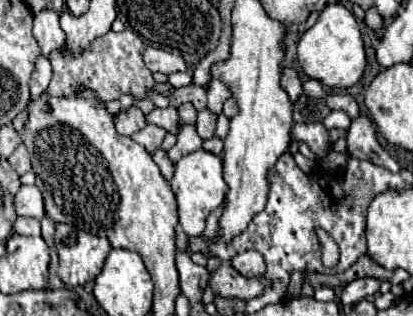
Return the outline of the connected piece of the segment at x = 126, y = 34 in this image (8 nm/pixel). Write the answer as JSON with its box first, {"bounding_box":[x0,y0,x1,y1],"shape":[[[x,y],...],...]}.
{"bounding_box":[46,30,172,102],"shape":[[[124,30],[124,32],[108,32],[100,38],[96,38],[90,46],[88,52],[84,52],[78,58],[72,58],[68,54],[64,54],[64,48],[54,50],[50,54],[50,62],[54,68],[54,78],[50,82],[50,88],[46,88],[46,92],[50,96],[74,96],[80,90],[92,90],[96,94],[96,98],[100,102],[108,102],[108,100],[116,100],[122,94],[132,94],[136,98],[146,98],[146,92],[152,88],[160,94],[172,94],[172,86],[170,84],[158,84],[152,78],[152,72],[144,66],[142,62],[142,54],[144,54],[144,40],[132,32],[132,30]]]}

